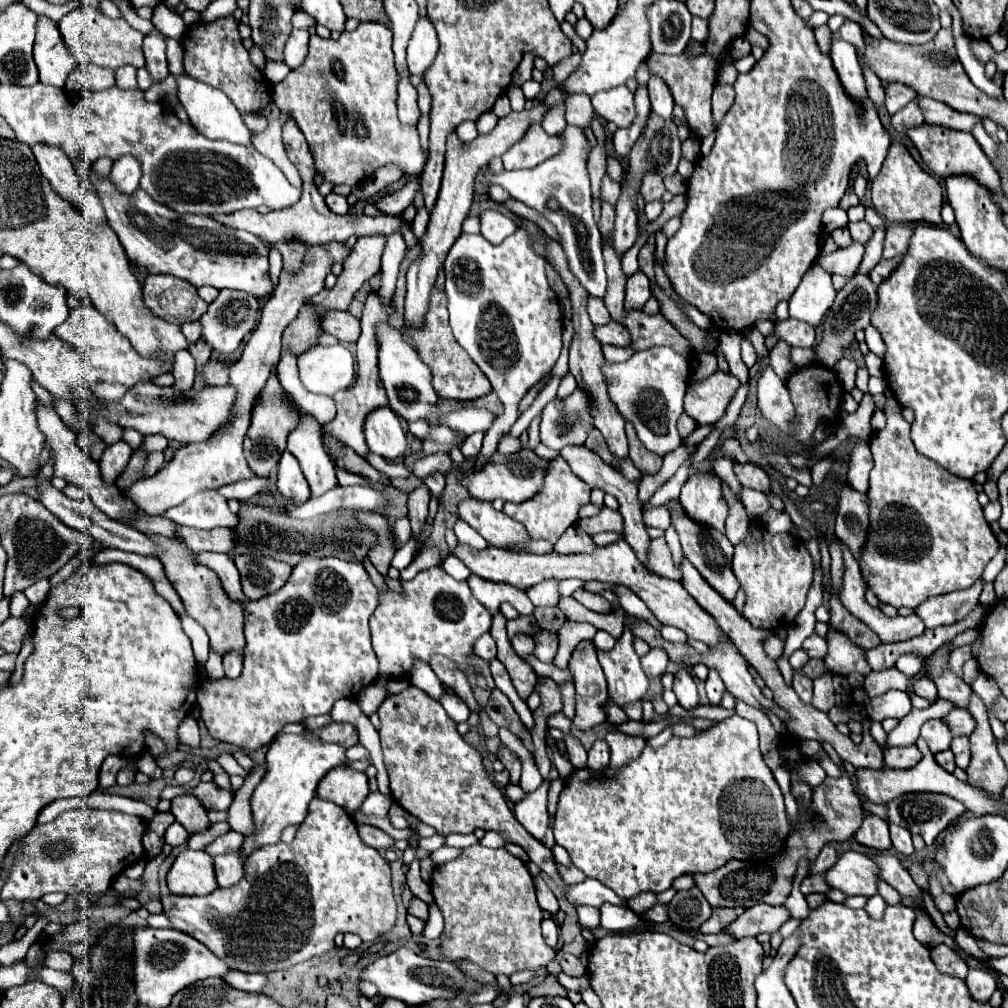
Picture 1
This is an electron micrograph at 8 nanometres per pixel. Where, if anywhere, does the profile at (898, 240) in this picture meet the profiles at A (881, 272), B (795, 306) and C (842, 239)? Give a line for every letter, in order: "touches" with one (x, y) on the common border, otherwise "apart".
A: touches (890, 258)
B: apart
C: apart

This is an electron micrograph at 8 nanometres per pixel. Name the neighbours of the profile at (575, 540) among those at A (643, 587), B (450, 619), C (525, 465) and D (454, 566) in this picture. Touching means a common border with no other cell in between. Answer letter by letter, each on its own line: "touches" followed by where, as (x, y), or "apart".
A: touches (574, 553)
B: apart
C: apart
D: apart

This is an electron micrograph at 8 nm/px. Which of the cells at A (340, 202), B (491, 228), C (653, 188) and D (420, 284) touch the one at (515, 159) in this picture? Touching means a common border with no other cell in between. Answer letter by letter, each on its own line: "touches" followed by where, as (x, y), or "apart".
A: apart
B: apart
C: apart
D: touches (520, 139)

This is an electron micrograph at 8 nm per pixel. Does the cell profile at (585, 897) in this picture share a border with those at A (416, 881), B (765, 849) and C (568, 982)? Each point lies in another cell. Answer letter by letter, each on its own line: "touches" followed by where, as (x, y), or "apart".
A: apart
B: touches (609, 887)
C: apart

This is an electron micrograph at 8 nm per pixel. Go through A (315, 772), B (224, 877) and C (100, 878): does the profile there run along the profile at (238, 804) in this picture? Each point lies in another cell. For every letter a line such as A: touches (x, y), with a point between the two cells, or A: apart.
A: touches (250, 800)
B: apart
C: apart

